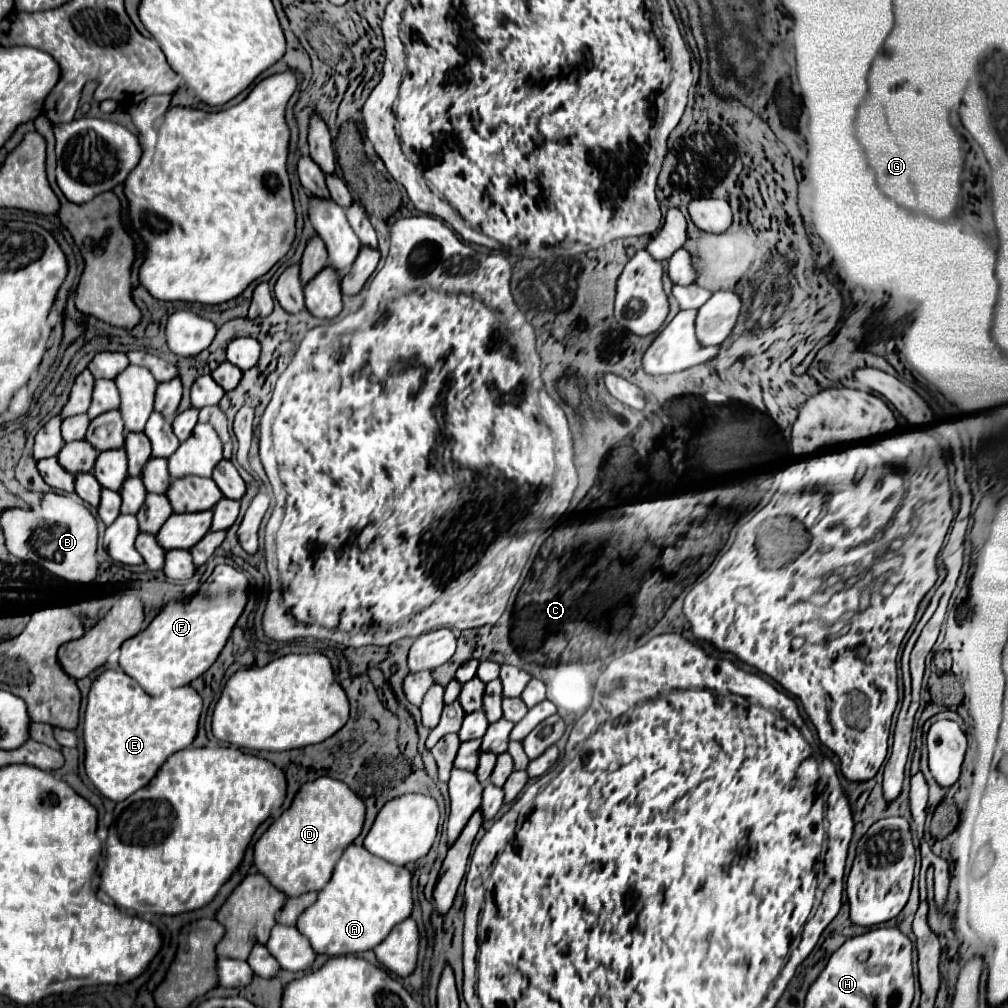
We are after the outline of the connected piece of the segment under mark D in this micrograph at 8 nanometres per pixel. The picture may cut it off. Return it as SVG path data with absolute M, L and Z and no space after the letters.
M318 778L316 782L308 782L296 794L292 806L284 810L284 814L268 828L268 832L256 842L256 866L260 874L270 878L276 888L282 888L284 894L300 896L306 892L320 892L332 878L334 866L340 860L342 852L360 836L366 820L366 806L362 798L358 798L344 782L334 778Z

